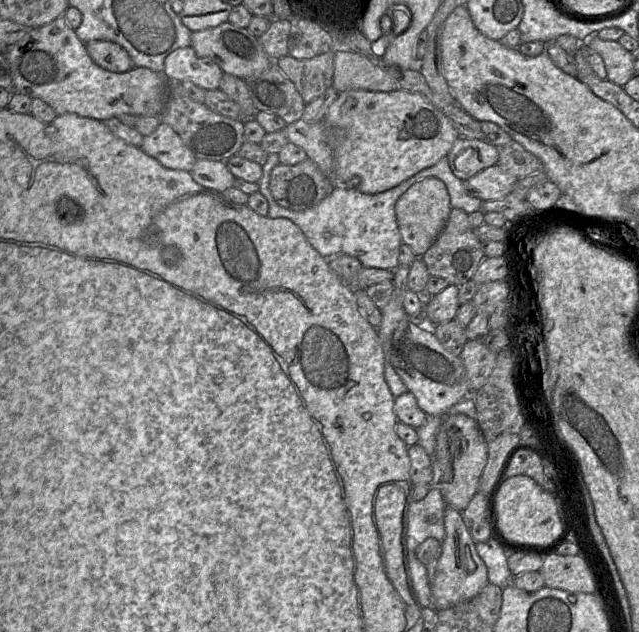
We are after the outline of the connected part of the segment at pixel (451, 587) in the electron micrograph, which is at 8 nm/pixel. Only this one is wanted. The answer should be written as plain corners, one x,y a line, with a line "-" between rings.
447,505
444,523
445,537
441,543
437,569
431,583
432,607
436,611
454,607
474,598
489,583
487,567
476,551
476,542
472,539
462,512

